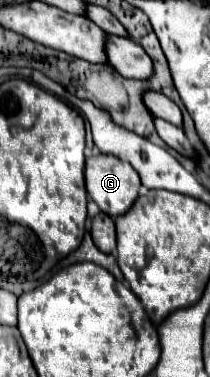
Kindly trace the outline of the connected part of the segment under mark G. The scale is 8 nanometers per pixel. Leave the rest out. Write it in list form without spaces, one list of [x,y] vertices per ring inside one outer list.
[[[109,154],[87,158],[85,182],[91,200],[101,208],[101,212],[113,218],[131,208],[141,188],[135,168]]]

